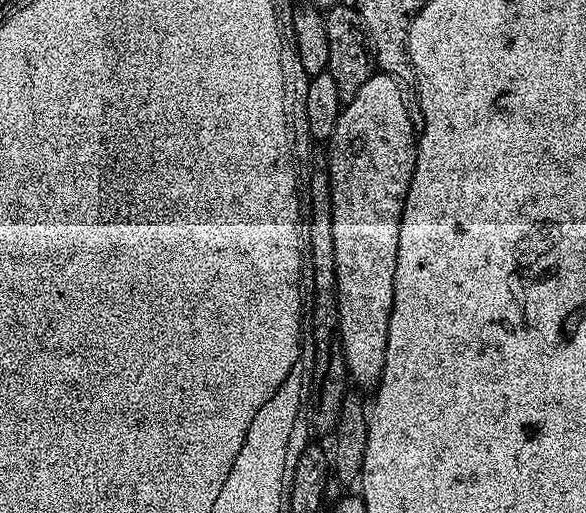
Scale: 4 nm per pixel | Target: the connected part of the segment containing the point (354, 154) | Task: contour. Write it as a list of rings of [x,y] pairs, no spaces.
[[[381,71],[371,72],[368,83],[356,91],[353,99],[342,106],[336,131],[328,142],[330,159],[330,204],[332,243],[336,263],[334,280],[338,290],[338,335],[342,338],[342,354],[349,380],[358,385],[377,386],[386,366],[388,323],[394,310],[394,276],[400,247],[402,209],[416,167],[418,143],[416,121],[406,110],[399,78]]]

